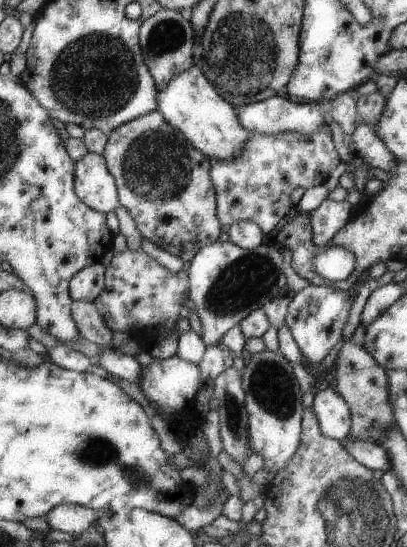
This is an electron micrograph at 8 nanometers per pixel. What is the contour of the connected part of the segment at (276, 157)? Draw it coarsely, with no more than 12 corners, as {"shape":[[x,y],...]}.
{"shape":[[337,128],[254,133],[211,160],[223,224],[266,234],[342,163]]}

